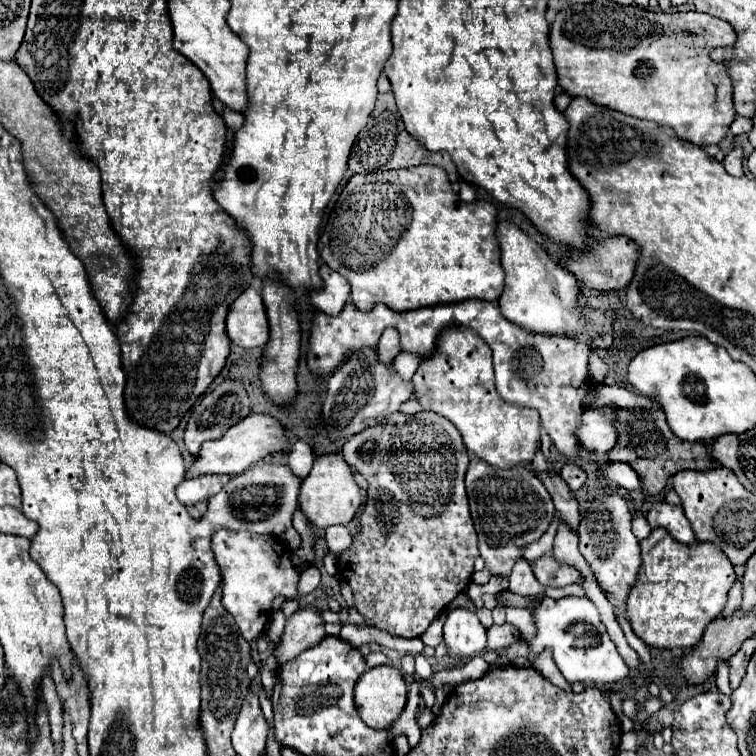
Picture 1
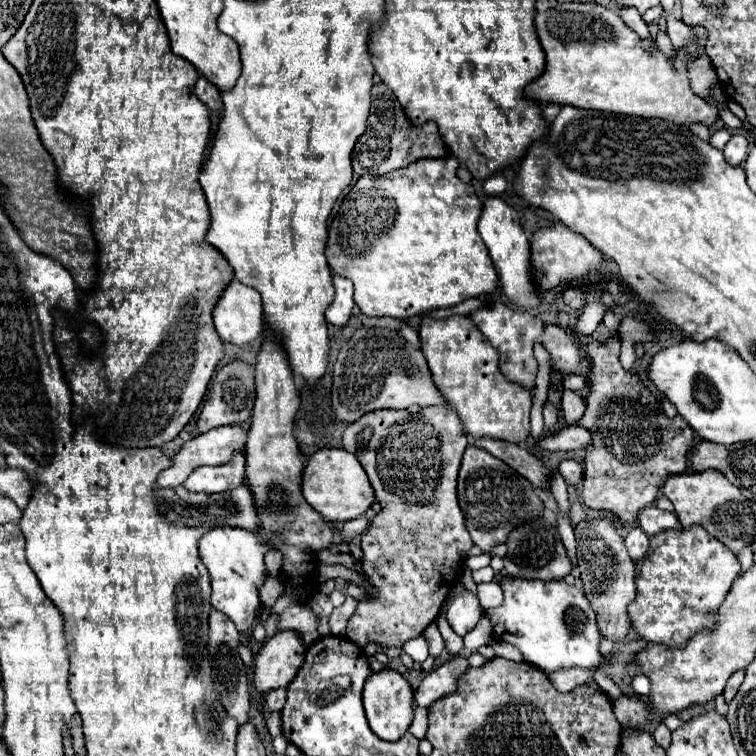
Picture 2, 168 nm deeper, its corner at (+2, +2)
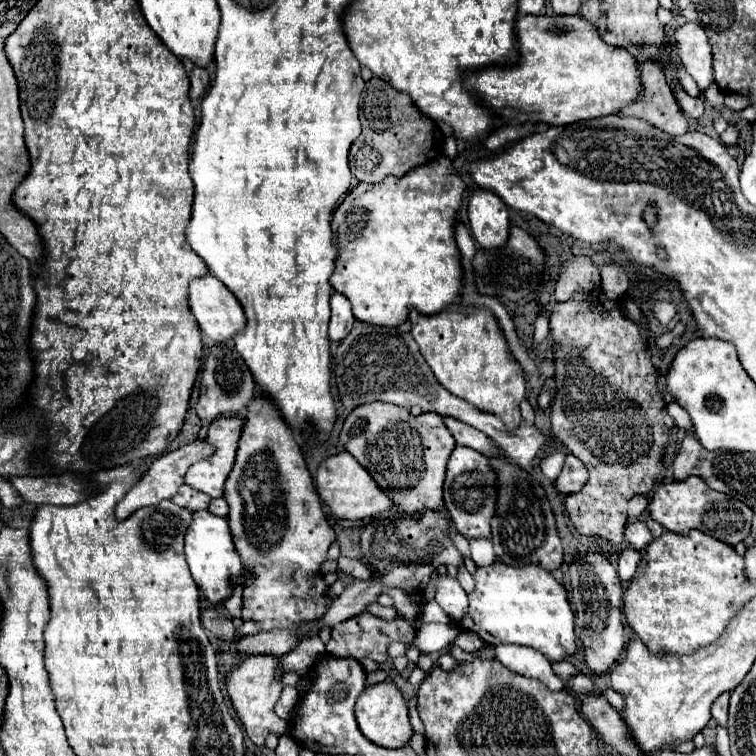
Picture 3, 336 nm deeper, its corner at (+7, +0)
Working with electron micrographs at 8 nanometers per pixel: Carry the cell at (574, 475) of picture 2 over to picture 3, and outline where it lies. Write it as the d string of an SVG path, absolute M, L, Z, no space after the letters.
M568 453L564 467L562 467L562 473L556 479L556 489L560 493L570 495L570 493L580 491L586 485L586 481L588 481L588 471L586 471L584 463L578 457L574 457L572 453Z

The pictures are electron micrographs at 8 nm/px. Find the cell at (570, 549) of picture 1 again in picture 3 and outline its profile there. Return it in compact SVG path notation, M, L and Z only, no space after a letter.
M554 451L552 455L548 455L542 463L540 463L540 469L542 469L542 473L550 479L550 481L554 481L558 475L560 475L560 469L562 469L562 463L564 463L564 451Z

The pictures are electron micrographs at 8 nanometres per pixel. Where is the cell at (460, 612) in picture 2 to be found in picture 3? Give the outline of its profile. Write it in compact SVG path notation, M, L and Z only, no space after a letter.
M440 577L436 583L436 603L448 613L452 623L460 623L468 613L468 595L452 577Z

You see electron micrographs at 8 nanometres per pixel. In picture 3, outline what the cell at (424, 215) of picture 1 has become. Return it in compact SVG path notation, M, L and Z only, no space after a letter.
M446 155L426 165L408 171L402 177L386 177L382 183L358 183L348 197L340 203L332 217L332 243L338 251L336 269L330 277L330 285L344 293L350 303L354 317L370 325L398 327L408 320L410 309L424 315L440 313L454 305L462 281L460 249L454 239L458 225L458 211L466 195L466 183L454 171L454 161Z

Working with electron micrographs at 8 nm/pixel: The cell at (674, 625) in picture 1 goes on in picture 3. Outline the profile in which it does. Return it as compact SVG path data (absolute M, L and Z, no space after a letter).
M692 529L688 535L666 531L646 547L644 563L624 595L624 615L628 625L638 633L652 653L664 651L672 655L690 655L700 647L714 643L724 633L724 627L730 623L730 619L750 599L750 591L752 589L744 577L744 559L736 555L734 547L696 529Z

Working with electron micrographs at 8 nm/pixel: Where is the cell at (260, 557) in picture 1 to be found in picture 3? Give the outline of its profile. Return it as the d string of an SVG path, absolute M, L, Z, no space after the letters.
M196 511L194 519L186 531L186 561L192 573L192 579L202 589L204 599L214 607L222 607L224 601L234 591L234 577L240 577L244 571L242 559L234 547L228 521L224 517L212 515L208 511Z

